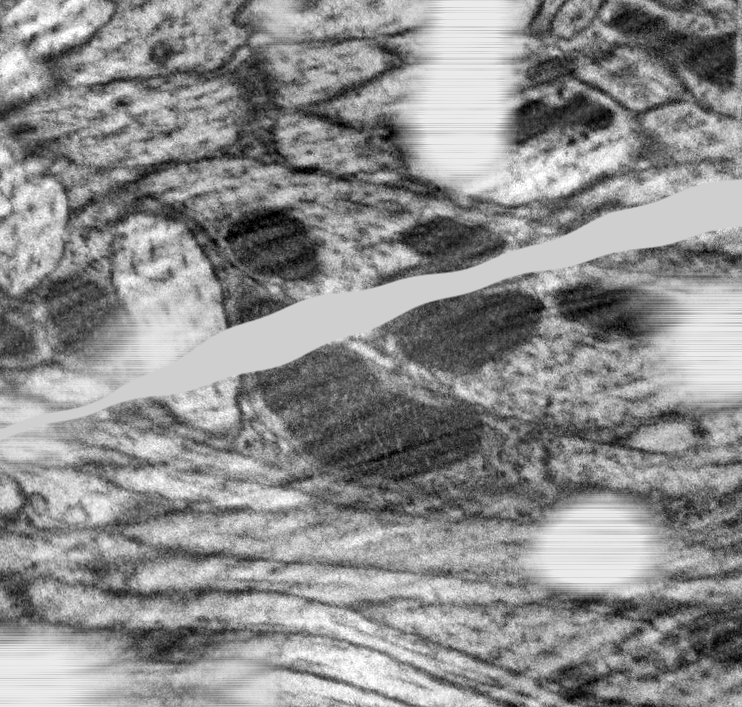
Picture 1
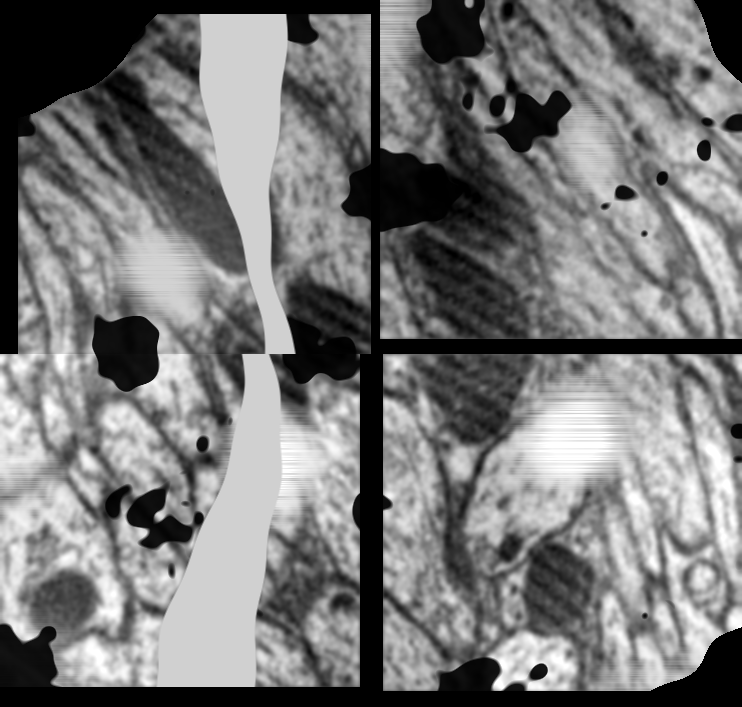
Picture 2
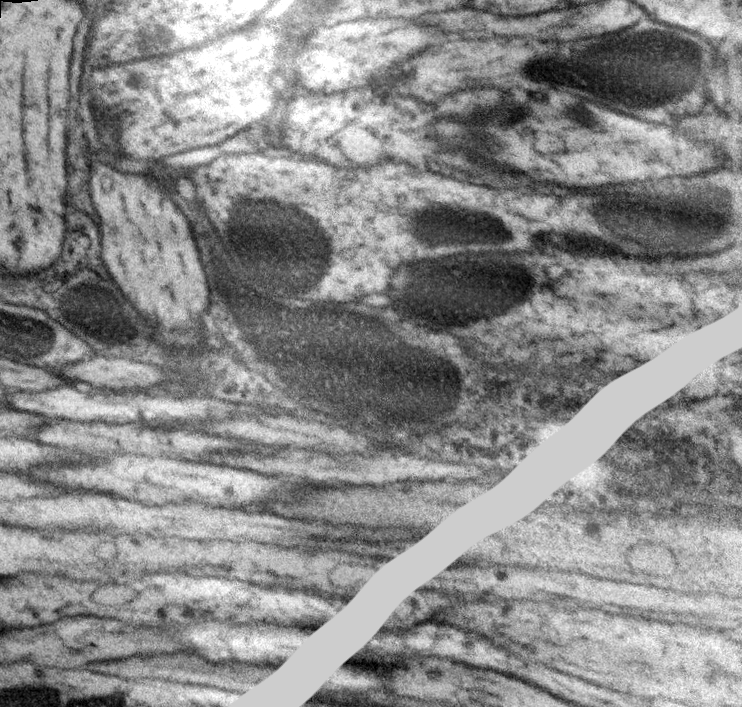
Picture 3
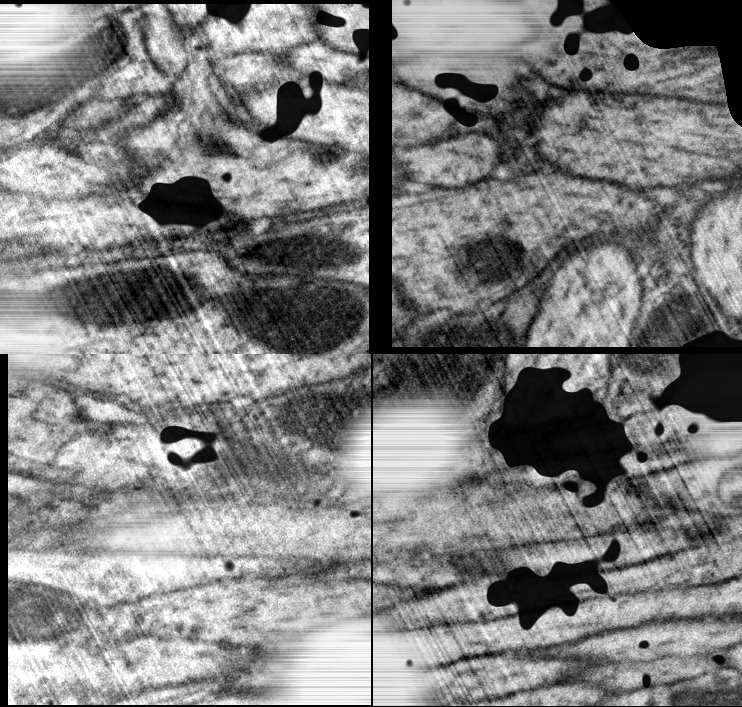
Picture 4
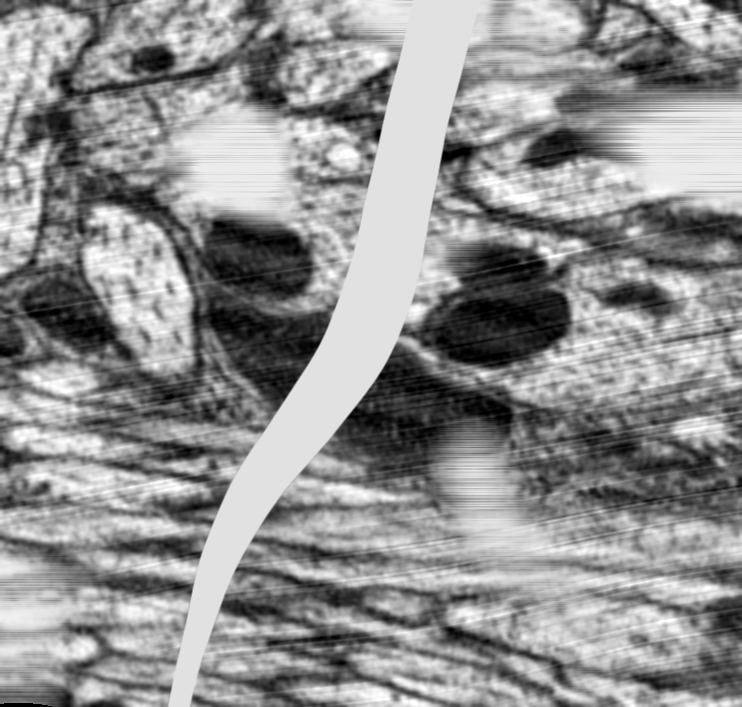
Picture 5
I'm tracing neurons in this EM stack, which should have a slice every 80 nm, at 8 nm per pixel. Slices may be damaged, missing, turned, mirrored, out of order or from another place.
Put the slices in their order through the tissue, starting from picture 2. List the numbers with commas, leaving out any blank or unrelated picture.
2, 4, 1, 5, 3

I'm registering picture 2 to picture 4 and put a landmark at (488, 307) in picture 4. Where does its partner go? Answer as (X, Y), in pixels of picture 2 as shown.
(434, 440)

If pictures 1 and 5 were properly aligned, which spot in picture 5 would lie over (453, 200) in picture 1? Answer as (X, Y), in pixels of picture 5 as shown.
(484, 221)

